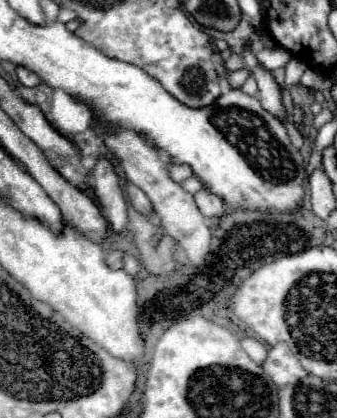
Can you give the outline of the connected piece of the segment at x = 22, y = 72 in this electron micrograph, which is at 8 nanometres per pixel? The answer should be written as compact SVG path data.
M16 67L16 77L24 87L36 87L40 83L40 77L26 67Z

